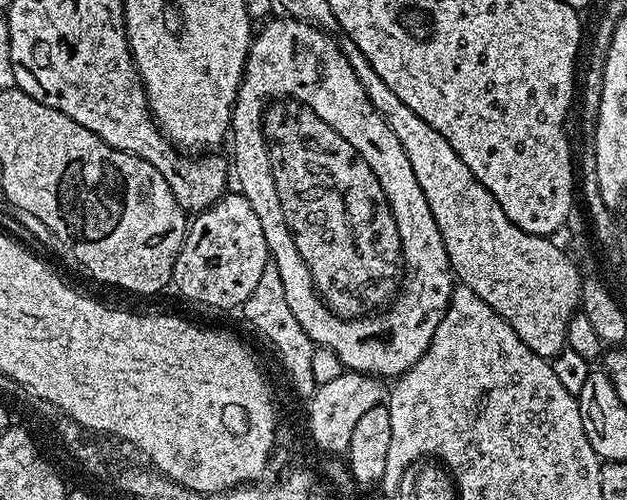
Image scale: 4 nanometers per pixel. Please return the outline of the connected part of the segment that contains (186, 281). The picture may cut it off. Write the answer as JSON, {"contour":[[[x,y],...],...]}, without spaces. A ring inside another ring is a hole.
{"contour":[[[226,193],[194,219],[197,220],[188,224],[185,240],[175,261],[172,286],[181,290],[183,298],[202,303],[205,307],[240,308],[251,297],[263,269],[271,263],[267,237],[263,233],[263,225],[259,225],[259,217],[255,217],[255,209],[251,209],[251,201],[240,193]]]}

